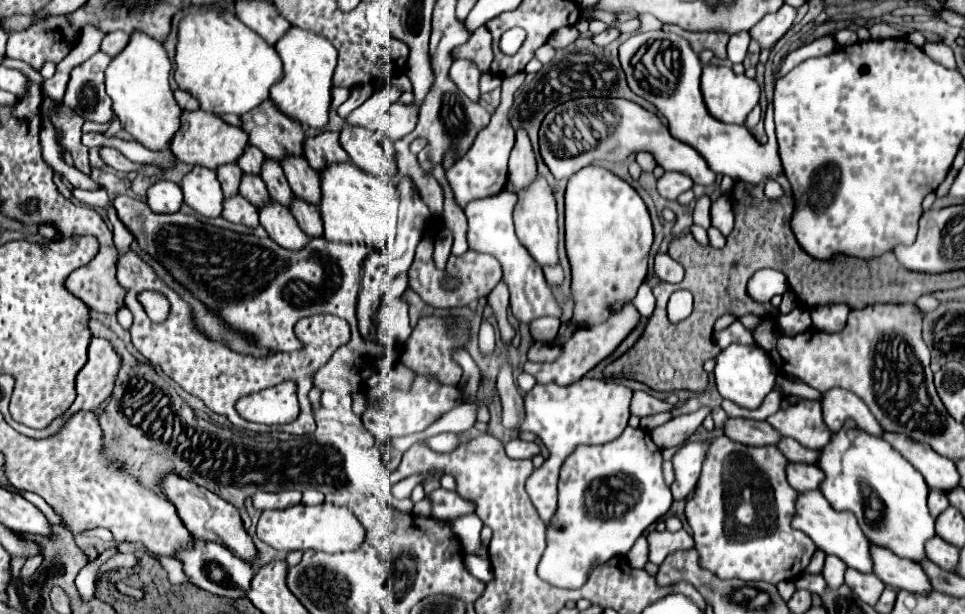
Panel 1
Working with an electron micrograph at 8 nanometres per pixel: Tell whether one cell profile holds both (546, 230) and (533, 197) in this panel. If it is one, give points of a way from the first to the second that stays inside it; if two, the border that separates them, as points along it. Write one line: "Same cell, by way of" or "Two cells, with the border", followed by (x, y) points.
Same cell, by way of (538, 214)

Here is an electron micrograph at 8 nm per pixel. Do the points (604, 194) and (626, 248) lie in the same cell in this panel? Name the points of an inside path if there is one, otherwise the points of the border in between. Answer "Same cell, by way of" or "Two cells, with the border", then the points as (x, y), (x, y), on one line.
Same cell, by way of (615, 213)

